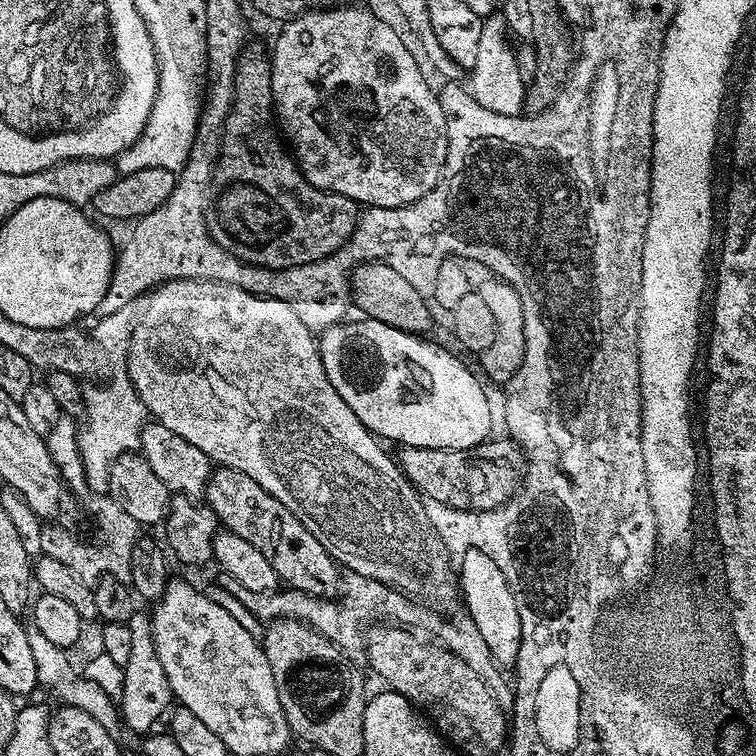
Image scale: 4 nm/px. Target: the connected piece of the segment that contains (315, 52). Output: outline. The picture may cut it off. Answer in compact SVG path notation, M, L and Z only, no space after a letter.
M317 7L317 12L305 10L299 16L292 17L283 25L284 28L276 36L276 45L270 48L270 63L272 65L272 103L274 116L294 153L294 159L300 173L311 182L315 188L323 192L342 194L355 200L357 205L367 207L406 207L416 203L426 194L434 192L436 184L444 174L444 163L448 153L448 131L446 118L442 114L442 106L437 89L428 85L424 72L420 69L421 61L417 53L404 45L404 40L383 20L364 8Z

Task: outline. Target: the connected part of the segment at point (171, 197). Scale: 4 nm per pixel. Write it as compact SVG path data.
M177 175L174 190L168 195L165 204L158 206L150 214L139 217L138 225L140 224L140 228L134 229L122 250L117 251L112 276L118 282L125 282L125 286L118 284L118 286L108 287L107 294L103 296L102 302L99 303L96 311L99 317L109 316L122 308L128 308L134 298L140 294L142 296L159 283L164 283L167 280L187 279L221 281L223 284L236 285L248 293L254 293L256 296L284 301L313 334L324 332L333 325L341 323L347 317L345 314L352 304L350 271L340 270L340 272L336 272L336 276L332 276L332 280L328 280L328 276L324 276L324 280L320 280L320 268L322 266L317 260L298 267L266 268L251 264L249 268L244 268L244 260L238 259L232 252L226 251L214 242L208 232L207 224L203 222L199 209L201 199L198 198L197 201L194 196L182 198L182 192L184 192L182 184L184 184L184 179Z

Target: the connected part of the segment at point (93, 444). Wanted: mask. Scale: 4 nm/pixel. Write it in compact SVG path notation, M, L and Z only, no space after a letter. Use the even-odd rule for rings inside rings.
M129 377L103 385L90 386L84 392L84 424L82 420L78 428L78 446L88 470L95 464L103 465L111 457L136 452L140 447L140 430L148 418L147 408Z

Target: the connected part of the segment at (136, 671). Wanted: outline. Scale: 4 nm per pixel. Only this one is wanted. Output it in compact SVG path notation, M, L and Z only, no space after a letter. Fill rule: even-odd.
M136 610L126 623L126 630L130 634L130 656L124 665L123 694L120 697L120 713L125 725L138 733L145 735L165 712L169 711L170 702L174 697L169 686L169 679L158 660L157 650L153 644L151 617L142 610Z

